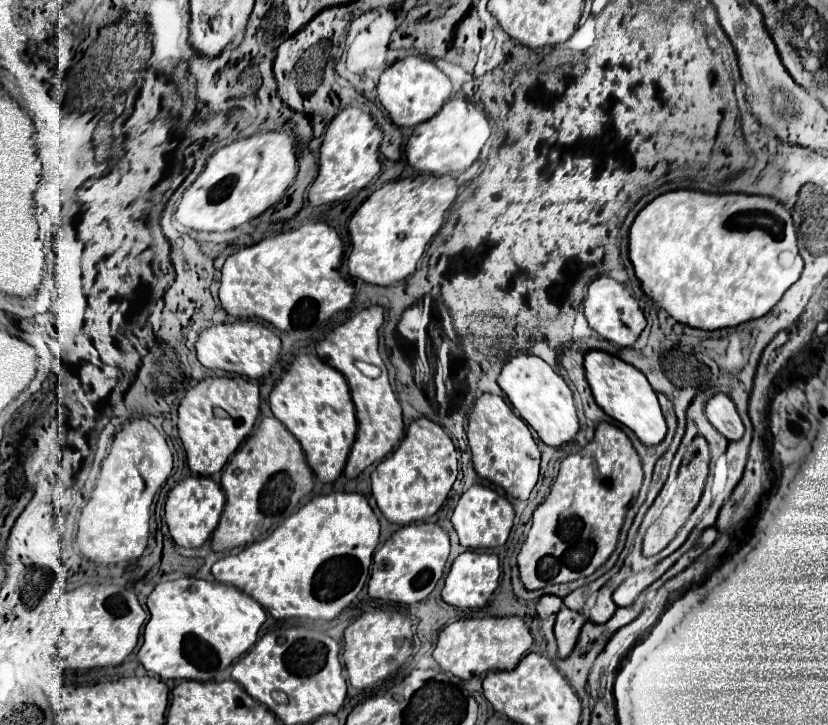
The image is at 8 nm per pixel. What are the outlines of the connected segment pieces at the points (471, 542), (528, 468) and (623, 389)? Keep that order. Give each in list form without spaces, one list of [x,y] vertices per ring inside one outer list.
[[[474,484],[468,492],[462,494],[458,500],[454,514],[452,514],[452,524],[454,530],[460,538],[460,544],[466,548],[496,548],[502,546],[512,530],[514,522],[514,508],[512,504],[500,496],[496,490],[484,486],[484,484]]]
[[[482,394],[468,416],[466,434],[476,474],[496,486],[502,486],[509,497],[526,500],[538,482],[540,470],[540,450],[526,422],[514,414],[502,396]]]
[[[590,350],[584,356],[584,370],[586,370],[586,380],[592,388],[594,400],[608,416],[628,426],[638,436],[638,440],[646,446],[654,446],[664,440],[666,422],[660,410],[656,392],[652,390],[652,386],[648,384],[648,380],[640,370],[622,362],[618,356],[612,356],[602,350]]]

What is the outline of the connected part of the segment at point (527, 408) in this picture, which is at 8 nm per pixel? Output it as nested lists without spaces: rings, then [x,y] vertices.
[[[518,354],[508,360],[498,376],[498,386],[504,390],[518,414],[536,430],[540,440],[548,446],[560,446],[572,440],[578,432],[578,416],[572,390],[564,378],[542,358],[534,354]]]

